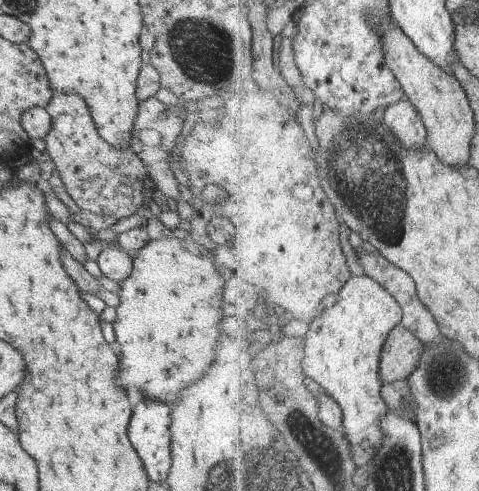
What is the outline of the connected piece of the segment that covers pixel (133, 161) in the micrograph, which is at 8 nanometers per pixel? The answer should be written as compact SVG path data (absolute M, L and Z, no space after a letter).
M76 93L54 94L43 109L50 117L50 128L43 138L45 151L56 167L64 190L79 210L113 216L117 221L136 213L147 170L131 148L119 149L104 142L98 136L86 103Z

